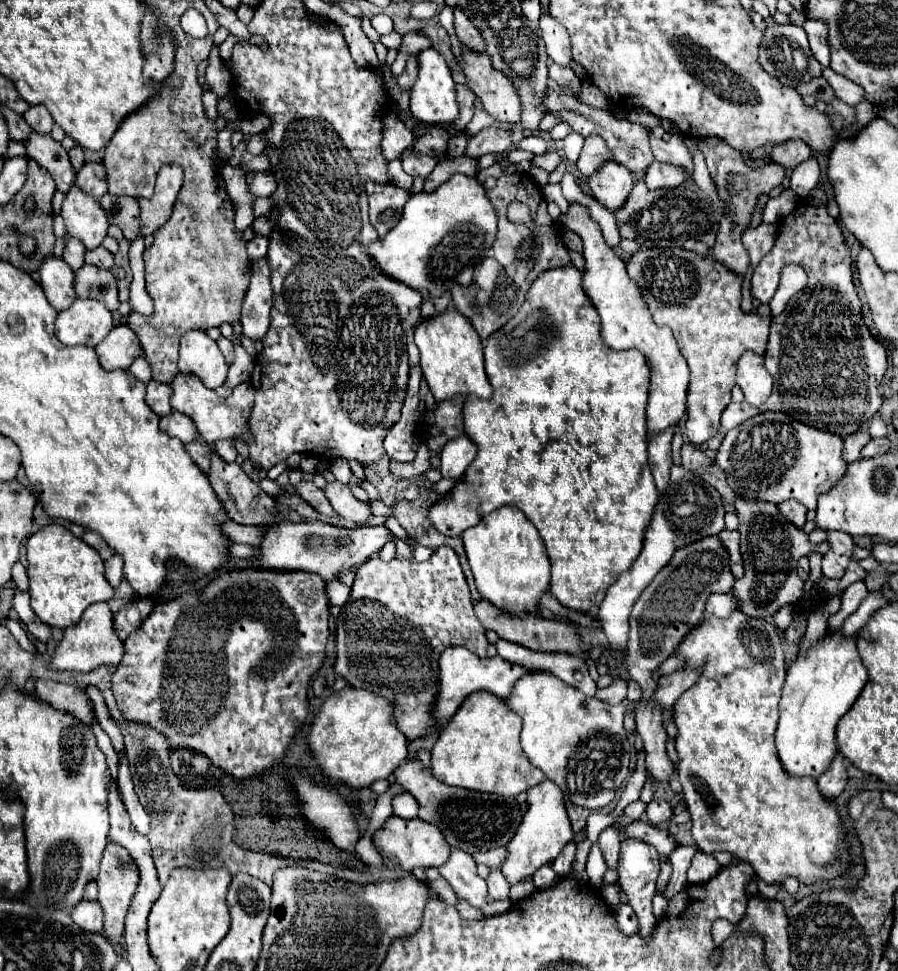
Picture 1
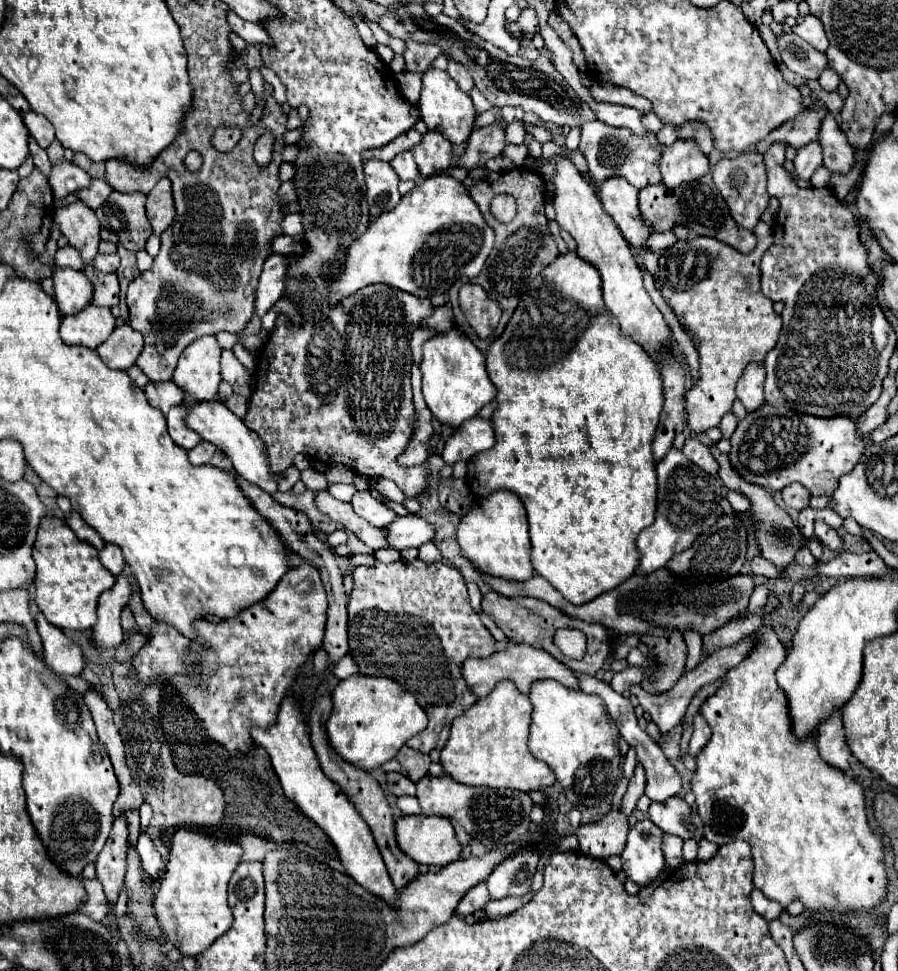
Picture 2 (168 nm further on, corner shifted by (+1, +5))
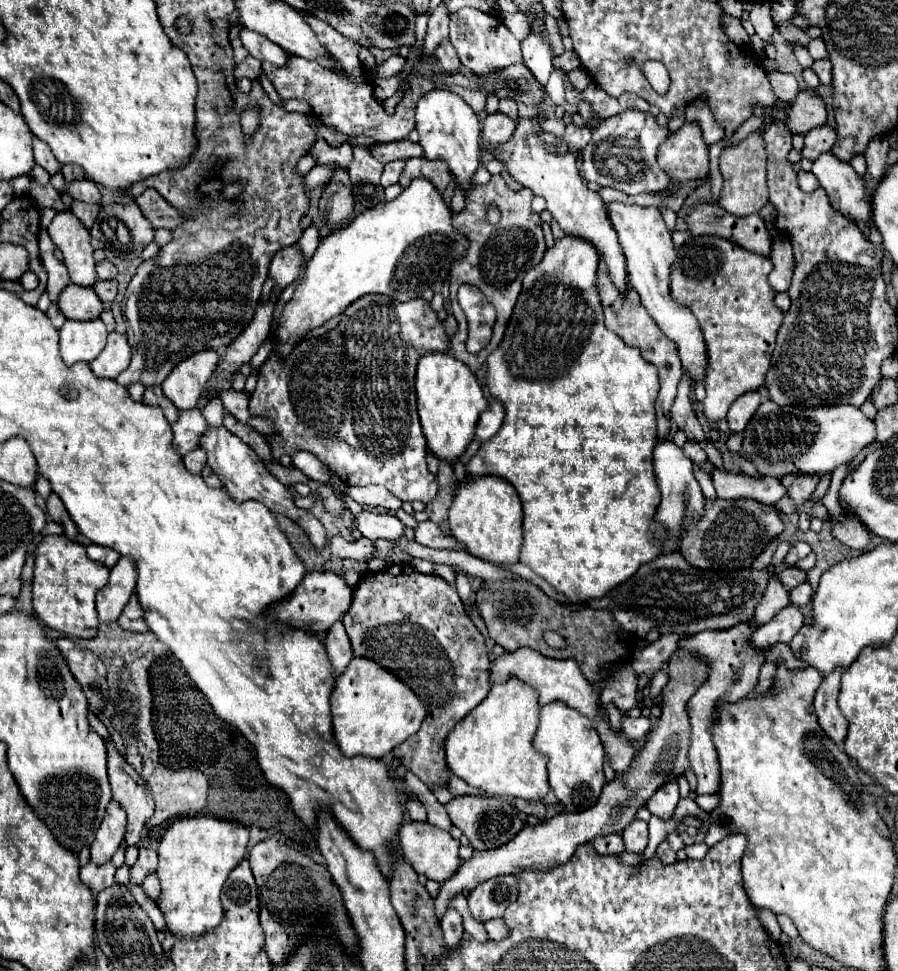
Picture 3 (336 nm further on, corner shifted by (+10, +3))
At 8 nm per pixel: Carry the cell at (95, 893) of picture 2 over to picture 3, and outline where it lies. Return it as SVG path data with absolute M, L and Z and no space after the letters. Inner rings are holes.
M88 862L82 870L80 870L80 880L84 886L90 888L92 896L98 896L104 888L110 888L114 884L114 864L108 862L104 868L100 868L98 864Z

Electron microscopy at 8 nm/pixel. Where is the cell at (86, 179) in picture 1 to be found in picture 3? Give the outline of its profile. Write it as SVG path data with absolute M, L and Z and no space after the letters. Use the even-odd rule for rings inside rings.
M74 200L72 206L70 206L70 210L82 220L82 224L84 224L86 228L90 228L92 222L96 220L96 216L98 216L100 206L98 206L98 204L88 204L88 202L82 202L82 200Z

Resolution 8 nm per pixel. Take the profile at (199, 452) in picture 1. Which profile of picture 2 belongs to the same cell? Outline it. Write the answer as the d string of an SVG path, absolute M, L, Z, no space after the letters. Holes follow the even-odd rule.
M201 442L201 444L197 444L193 450L189 450L189 460L191 460L191 464L195 464L195 466L201 466L201 464L209 464L209 460L213 458L213 454L215 454L215 446L213 444L209 444L209 442Z

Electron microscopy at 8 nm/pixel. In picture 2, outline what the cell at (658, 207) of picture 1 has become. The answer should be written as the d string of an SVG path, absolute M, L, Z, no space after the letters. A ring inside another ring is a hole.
M707 174L705 178L695 180L691 184L683 184L681 188L673 188L673 190L663 184L647 186L645 190L639 192L639 206L641 206L641 216L647 218L651 222L651 226L657 228L657 232L667 232L667 230L673 230L673 226L683 224L697 236L717 238L745 254L753 252L753 248L757 244L753 230L747 230L743 226L737 226L737 222L733 222L725 200L721 198L721 194L717 192L717 188L711 180L711 174Z

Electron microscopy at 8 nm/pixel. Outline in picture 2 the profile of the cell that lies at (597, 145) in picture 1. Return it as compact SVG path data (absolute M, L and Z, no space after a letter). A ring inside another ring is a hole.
M593 120L593 122L585 122L585 126L583 126L579 150L583 152L583 156L589 164L589 174L593 178L593 182L597 182L597 184L601 184L605 178L613 178L613 176L623 176L627 182L631 182L639 190L661 182L659 160L661 160L663 150L653 132L645 134L645 138L637 138L637 134L633 134L631 130L607 126L599 120Z

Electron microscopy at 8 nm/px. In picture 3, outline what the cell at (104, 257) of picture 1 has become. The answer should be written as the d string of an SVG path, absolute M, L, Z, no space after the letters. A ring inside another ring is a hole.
M102 260L96 264L96 276L98 280L112 280L116 278L116 266L110 262L110 260Z

